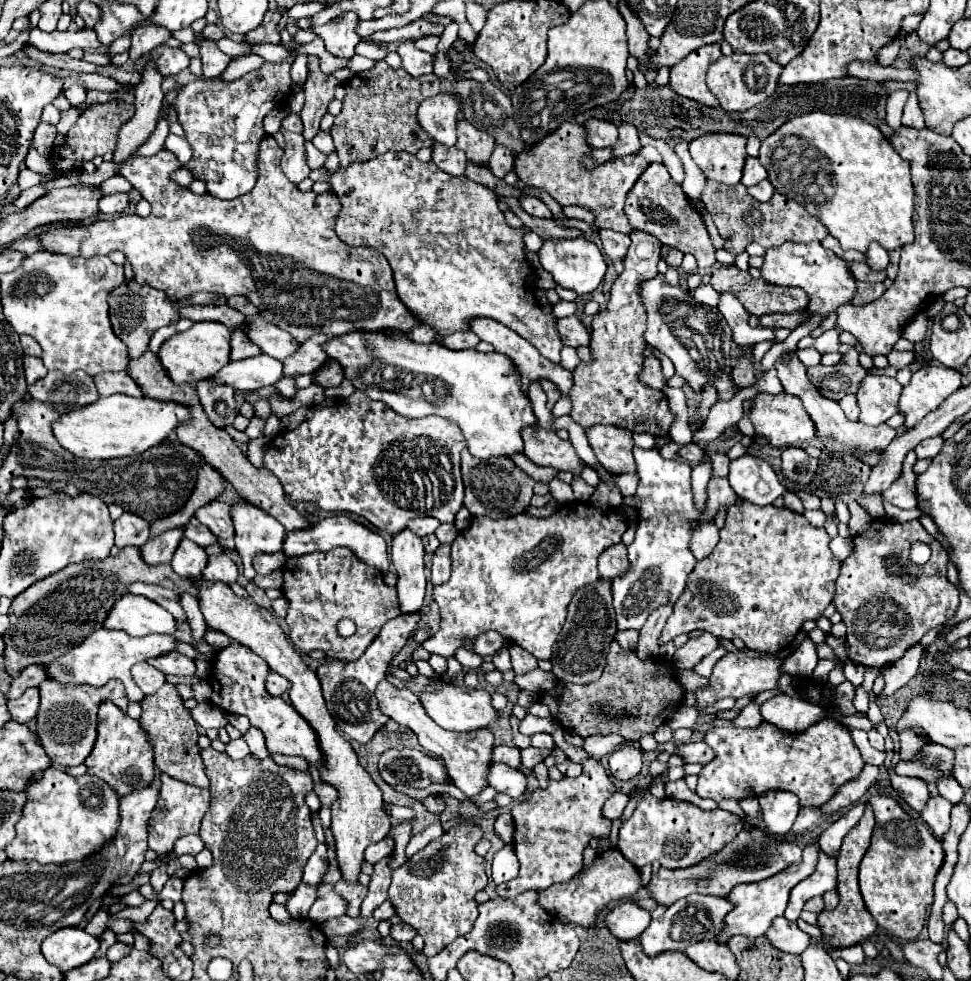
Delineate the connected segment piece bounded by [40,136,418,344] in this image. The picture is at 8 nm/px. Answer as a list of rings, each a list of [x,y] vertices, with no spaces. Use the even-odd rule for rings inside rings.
[[[266,136],[262,142],[260,142],[260,158],[258,158],[258,168],[260,168],[260,176],[258,176],[258,182],[254,186],[252,192],[244,194],[244,196],[238,196],[230,202],[222,202],[210,194],[192,194],[188,188],[182,188],[178,186],[172,178],[170,178],[170,172],[176,170],[176,166],[180,166],[180,162],[176,160],[174,154],[170,154],[168,150],[160,150],[158,154],[150,156],[150,158],[144,158],[144,156],[136,156],[132,160],[128,160],[126,164],[122,164],[120,168],[120,174],[132,184],[132,188],[136,188],[138,192],[142,192],[144,198],[148,198],[150,206],[152,206],[152,214],[148,218],[140,218],[136,214],[132,216],[114,216],[114,218],[108,218],[108,220],[96,220],[88,226],[80,224],[80,226],[64,226],[64,228],[56,228],[56,230],[48,230],[48,232],[42,232],[40,234],[40,242],[42,242],[42,250],[46,252],[54,252],[54,254],[64,254],[64,256],[84,256],[84,258],[92,258],[92,256],[100,256],[100,254],[108,254],[112,250],[120,250],[124,252],[124,256],[130,260],[132,268],[134,268],[134,278],[140,282],[140,284],[148,284],[152,288],[158,288],[162,292],[166,292],[166,296],[174,302],[174,300],[180,300],[188,294],[194,294],[194,292],[214,292],[214,294],[222,294],[222,296],[236,296],[236,294],[242,294],[246,296],[262,314],[264,320],[276,324],[278,328],[282,330],[288,330],[296,342],[306,342],[312,334],[318,334],[322,328],[326,332],[322,334],[332,334],[332,336],[342,336],[342,334],[348,334],[348,332],[356,332],[356,330],[380,330],[380,328],[394,328],[394,330],[402,330],[402,332],[410,332],[414,326],[418,326],[418,320],[414,320],[414,316],[410,316],[410,310],[402,304],[402,300],[398,300],[398,294],[394,292],[394,280],[392,280],[392,270],[390,270],[390,264],[388,260],[378,252],[378,250],[372,250],[372,248],[352,248],[348,244],[344,244],[342,240],[338,240],[338,236],[334,234],[334,218],[336,214],[340,212],[340,204],[336,200],[334,194],[314,194],[314,192],[300,192],[280,170],[280,158],[282,158],[282,148],[276,144],[276,140],[272,136]],[[238,242],[250,242],[250,244],[242,244],[240,248],[236,248]]]

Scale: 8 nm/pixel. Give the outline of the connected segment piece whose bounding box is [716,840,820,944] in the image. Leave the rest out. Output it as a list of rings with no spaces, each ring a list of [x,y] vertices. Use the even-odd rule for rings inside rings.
[[[816,840],[816,842],[812,842],[812,844],[808,844],[808,846],[804,848],[802,862],[790,864],[790,868],[786,868],[786,870],[782,870],[780,874],[774,874],[774,876],[770,876],[770,878],[766,878],[766,880],[762,880],[762,882],[752,882],[752,884],[740,884],[740,886],[736,886],[736,888],[726,896],[726,900],[730,900],[730,902],[736,906],[736,908],[726,916],[726,922],[730,922],[730,930],[728,930],[728,928],[722,930],[722,932],[716,936],[716,940],[718,940],[720,944],[726,944],[726,940],[732,938],[732,936],[736,936],[736,934],[744,934],[744,936],[748,936],[748,938],[758,938],[758,936],[762,936],[762,934],[770,928],[772,920],[774,920],[776,916],[782,916],[782,914],[784,914],[784,908],[786,908],[786,904],[788,904],[788,894],[790,894],[790,890],[792,890],[798,882],[802,882],[804,878],[808,878],[808,876],[814,872],[816,862],[818,862],[818,854],[820,854],[820,846],[818,846],[818,840]]]

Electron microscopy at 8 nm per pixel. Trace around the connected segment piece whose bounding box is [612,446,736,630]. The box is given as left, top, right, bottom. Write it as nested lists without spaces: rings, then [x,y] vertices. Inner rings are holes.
[[[634,446],[634,460],[640,476],[636,490],[638,530],[634,542],[628,546],[628,570],[612,580],[612,606],[616,612],[618,630],[640,630],[654,608],[668,600],[676,602],[680,598],[686,578],[696,564],[696,558],[688,548],[694,526],[712,520],[720,506],[730,506],[736,502],[736,494],[732,492],[728,478],[712,478],[708,484],[706,512],[698,512],[692,502],[688,462],[680,458],[664,460],[656,448],[646,450],[640,446]]]

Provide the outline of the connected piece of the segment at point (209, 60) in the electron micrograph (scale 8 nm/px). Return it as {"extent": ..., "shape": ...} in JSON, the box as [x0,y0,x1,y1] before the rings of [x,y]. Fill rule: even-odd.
{"extent":[200,40,230,78],"shape":[[[204,40],[200,44],[200,60],[202,60],[202,70],[204,70],[204,78],[216,78],[220,76],[226,66],[230,64],[230,56],[226,56],[224,52],[220,52],[216,48],[214,40]]]}

